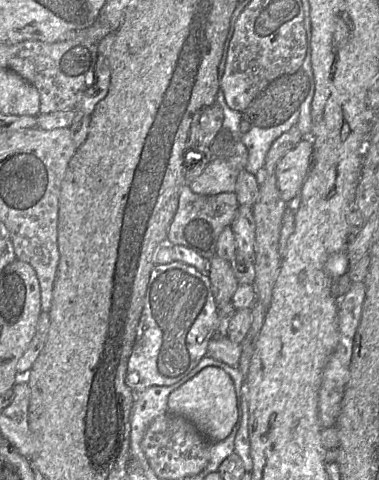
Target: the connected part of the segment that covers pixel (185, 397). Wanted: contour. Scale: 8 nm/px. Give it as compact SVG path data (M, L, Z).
M207 366L172 391L167 400L168 412L185 417L210 442L226 438L238 418L234 382L221 368Z

